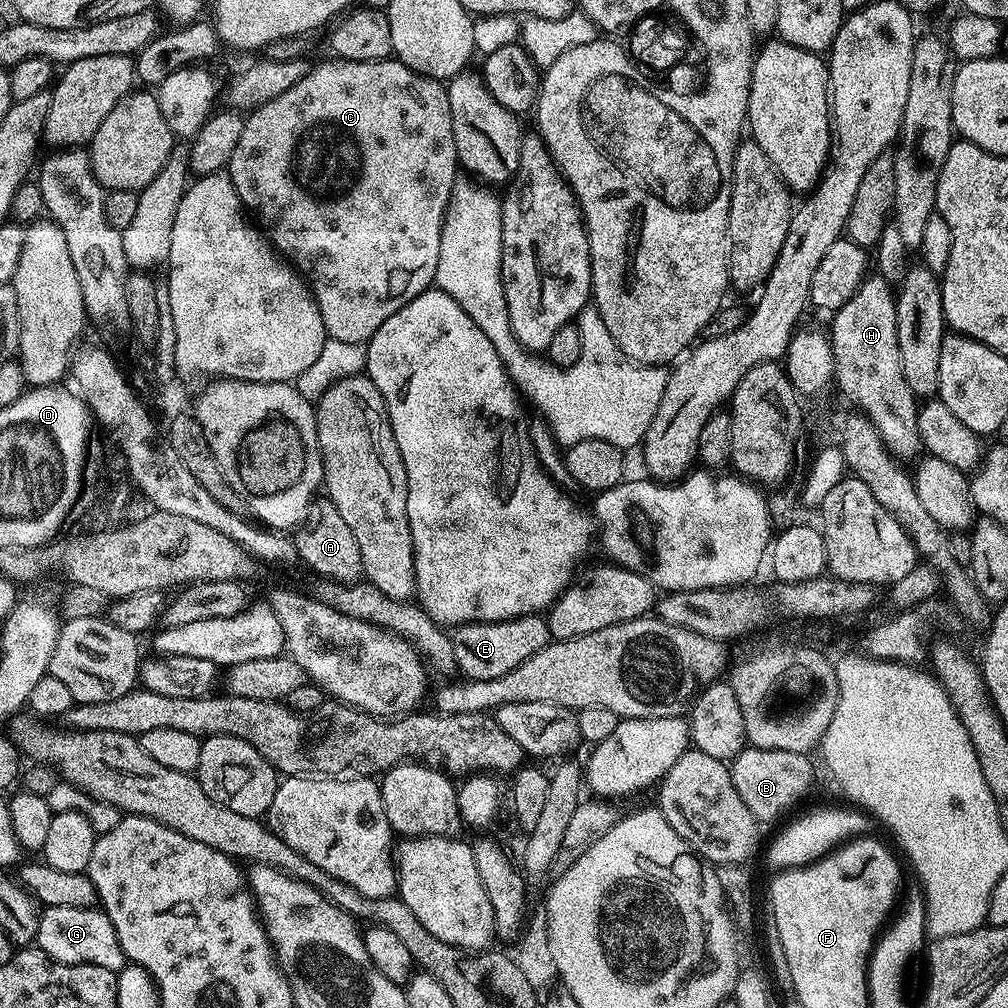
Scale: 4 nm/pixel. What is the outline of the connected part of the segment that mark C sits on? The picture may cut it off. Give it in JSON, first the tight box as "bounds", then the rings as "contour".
{"bounds":[226,58,458,345],"contour":[[[397,58],[370,62],[331,59],[317,68],[316,65],[311,67],[302,82],[290,86],[286,94],[278,94],[274,102],[266,102],[261,108],[251,109],[247,113],[242,126],[242,138],[238,138],[238,146],[234,146],[232,161],[228,163],[226,171],[238,190],[241,205],[251,215],[252,212],[256,215],[255,223],[262,229],[272,247],[306,281],[322,314],[325,333],[339,342],[363,345],[372,339],[378,326],[382,326],[382,322],[386,322],[390,314],[398,314],[398,310],[402,310],[406,302],[418,298],[418,294],[433,287],[444,212],[448,209],[452,189],[458,183],[458,161],[450,118],[450,98],[447,87],[441,81],[416,73]]]}

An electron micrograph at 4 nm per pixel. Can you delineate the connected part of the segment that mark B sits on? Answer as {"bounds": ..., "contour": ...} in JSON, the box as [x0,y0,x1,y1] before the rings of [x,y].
{"bounds":[731,746,812,822],"contour":[[[746,746],[731,760],[734,790],[738,790],[738,798],[746,802],[746,810],[750,810],[758,822],[778,819],[807,794],[812,784],[812,764],[808,759],[802,752]]]}

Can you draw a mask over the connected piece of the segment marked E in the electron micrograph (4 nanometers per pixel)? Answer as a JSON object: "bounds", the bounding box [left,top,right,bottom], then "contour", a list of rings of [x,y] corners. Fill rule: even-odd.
{"bounds":[451,615,550,680],"contour":[[[543,615],[519,616],[513,620],[461,624],[451,633],[457,669],[469,680],[498,679],[526,658],[538,654],[550,642],[548,621]]]}

